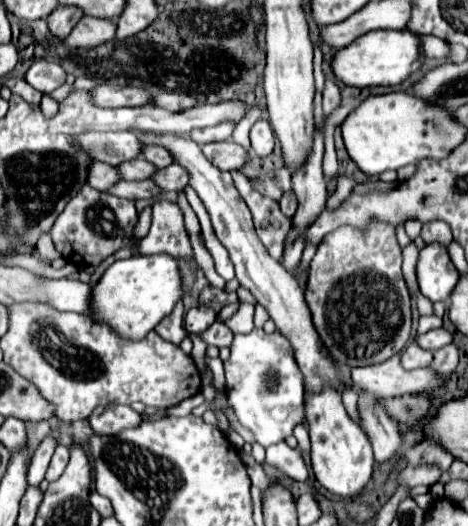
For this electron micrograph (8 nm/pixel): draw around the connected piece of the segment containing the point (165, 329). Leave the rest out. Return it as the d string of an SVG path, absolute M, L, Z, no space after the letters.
M179 301L175 306L175 313L171 313L171 317L165 317L165 319L155 327L155 331L157 331L163 339L179 345L179 343L187 337L187 331L185 331L183 322L184 315L183 302Z

